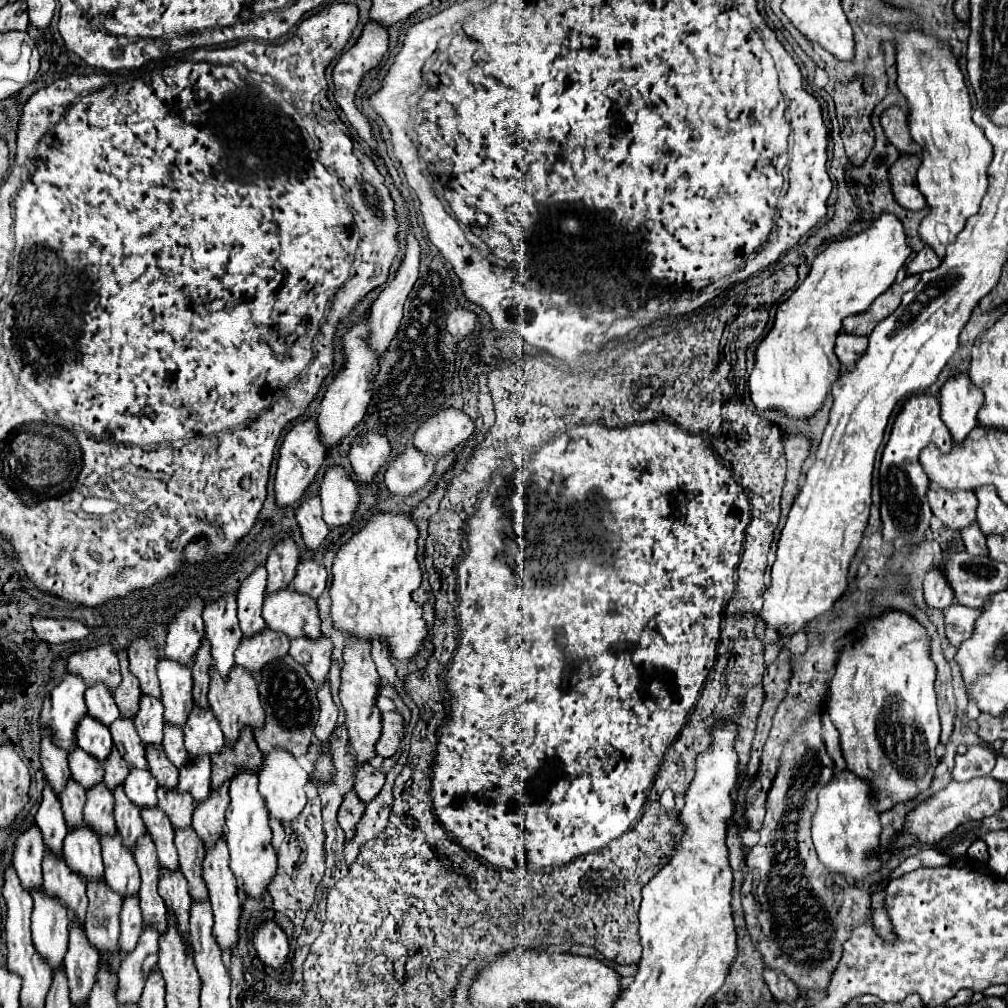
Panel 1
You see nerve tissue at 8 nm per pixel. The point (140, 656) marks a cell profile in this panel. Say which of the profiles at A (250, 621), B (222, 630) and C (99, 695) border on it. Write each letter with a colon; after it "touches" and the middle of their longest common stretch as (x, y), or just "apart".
A: apart
B: apart
C: apart

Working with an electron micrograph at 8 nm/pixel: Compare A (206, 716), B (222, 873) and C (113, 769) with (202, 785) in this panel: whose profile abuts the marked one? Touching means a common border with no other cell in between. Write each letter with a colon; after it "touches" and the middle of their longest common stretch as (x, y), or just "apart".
A: touches (199, 757)
B: apart
C: apart

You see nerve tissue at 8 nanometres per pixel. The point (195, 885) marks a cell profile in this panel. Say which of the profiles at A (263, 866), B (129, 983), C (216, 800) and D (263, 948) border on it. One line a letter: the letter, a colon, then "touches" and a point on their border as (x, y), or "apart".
A: apart
B: apart
C: touches (198, 835)
D: apart

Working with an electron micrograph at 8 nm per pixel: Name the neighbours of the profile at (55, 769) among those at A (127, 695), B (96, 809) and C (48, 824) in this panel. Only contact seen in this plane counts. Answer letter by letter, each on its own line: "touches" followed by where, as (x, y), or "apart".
A: apart
B: apart
C: touches (51, 786)

